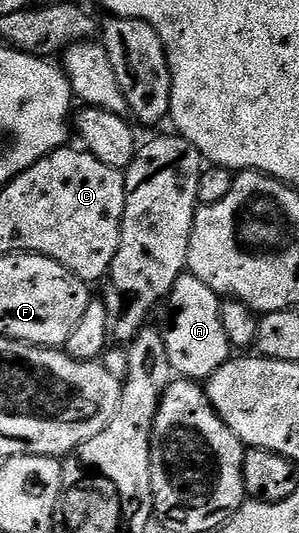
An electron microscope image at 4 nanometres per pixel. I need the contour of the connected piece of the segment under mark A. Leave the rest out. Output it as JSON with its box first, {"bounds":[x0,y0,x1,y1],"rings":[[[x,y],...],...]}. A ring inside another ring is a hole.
{"bounds":[162,271,234,383],"rings":[[[186,271],[176,280],[166,298],[168,322],[162,325],[166,355],[173,374],[200,383],[230,360],[234,347],[228,341],[226,327],[222,327],[221,304],[220,294],[206,287],[206,283],[193,273]]]}

